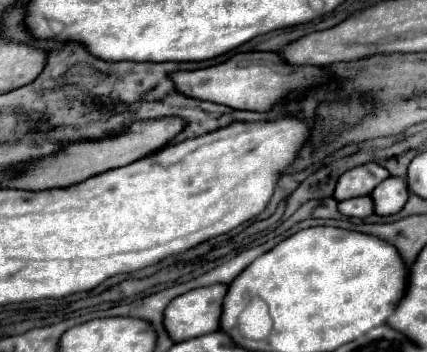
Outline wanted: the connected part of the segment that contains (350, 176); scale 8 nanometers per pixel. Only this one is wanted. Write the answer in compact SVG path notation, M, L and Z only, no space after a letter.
M366 163L366 165L354 167L338 179L334 199L344 201L344 199L360 197L360 195L370 195L374 191L374 187L388 177L390 177L390 173L384 167L380 167L378 163Z

